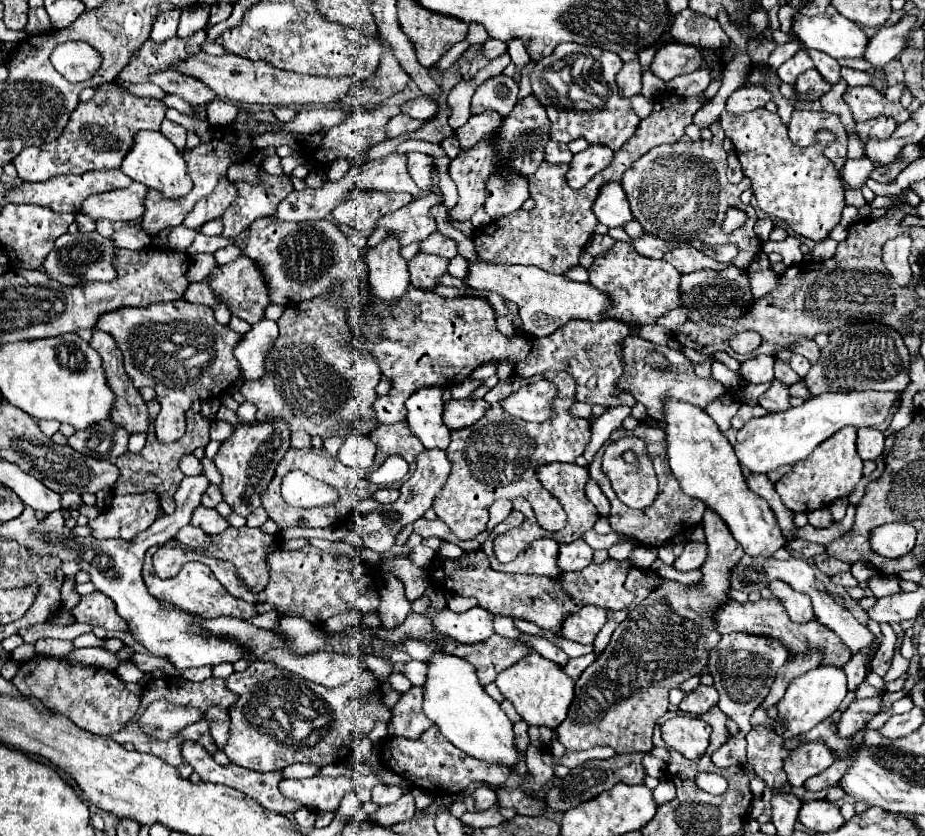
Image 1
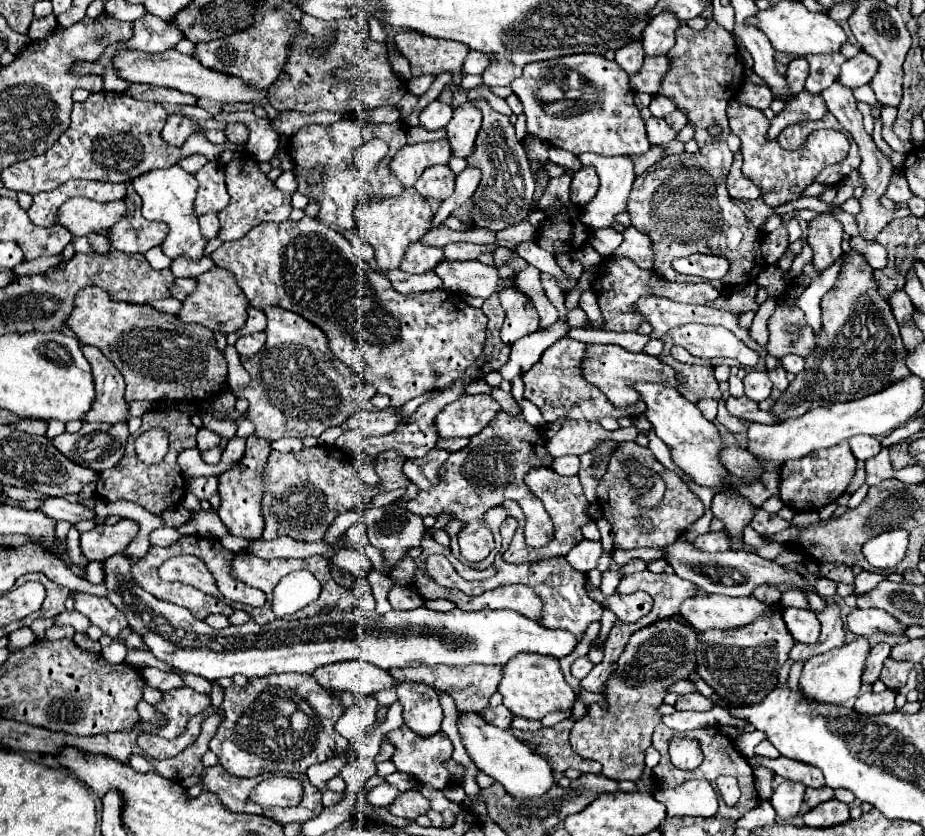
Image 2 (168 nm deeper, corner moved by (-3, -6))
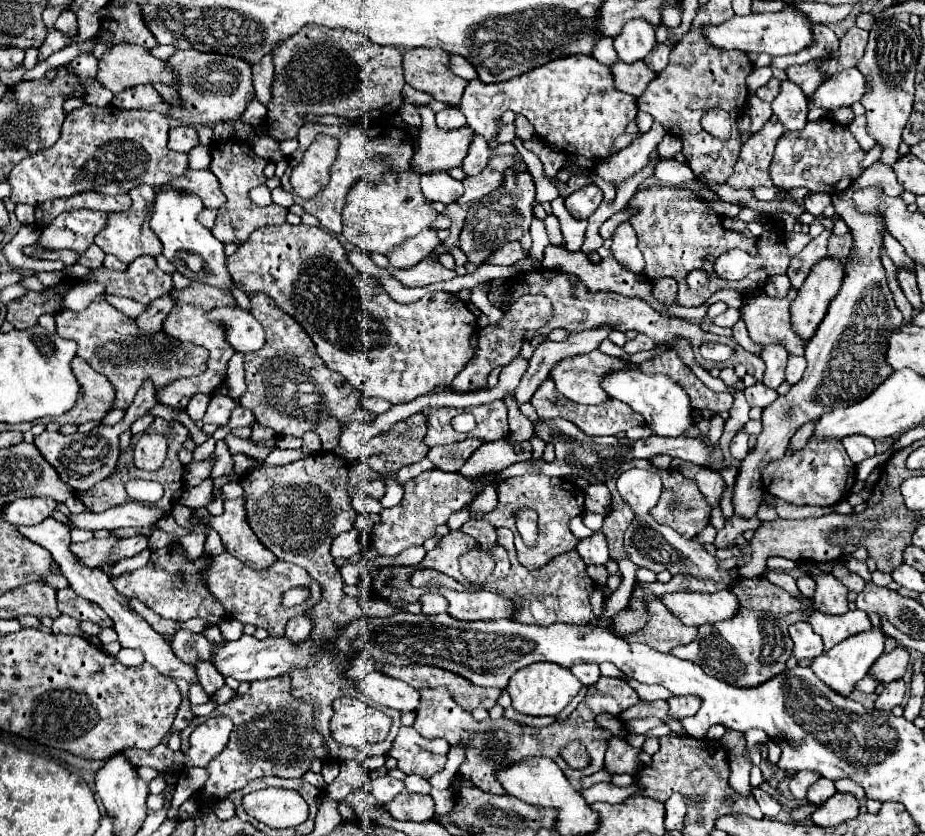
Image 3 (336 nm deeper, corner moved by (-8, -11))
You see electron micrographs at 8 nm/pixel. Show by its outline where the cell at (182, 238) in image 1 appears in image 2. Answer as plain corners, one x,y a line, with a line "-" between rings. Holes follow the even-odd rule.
178,257
173,260
170,269
174,273
174,277
198,277
206,269
212,269
212,267
214,267
214,263
210,257
200,259
200,263
192,263
192,261
186,261
184,257

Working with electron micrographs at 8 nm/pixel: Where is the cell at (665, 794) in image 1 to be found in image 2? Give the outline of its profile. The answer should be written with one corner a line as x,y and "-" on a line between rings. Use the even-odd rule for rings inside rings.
692,779
672,789
654,789
652,795
664,803
668,817
712,817
718,811
718,797
708,781

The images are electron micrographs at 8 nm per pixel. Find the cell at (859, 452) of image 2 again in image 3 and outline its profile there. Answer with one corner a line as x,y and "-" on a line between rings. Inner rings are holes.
853,434
853,436
847,436
845,440
841,440
841,444
845,446
845,450
847,450
853,464
859,464
859,462
875,456
875,444
867,436

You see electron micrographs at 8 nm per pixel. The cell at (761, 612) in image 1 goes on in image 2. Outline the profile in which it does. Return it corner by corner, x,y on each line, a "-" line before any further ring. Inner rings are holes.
704,595
690,597
680,605
680,615
690,621
696,631
708,629
734,629
752,623
766,611
764,603
748,597
728,595

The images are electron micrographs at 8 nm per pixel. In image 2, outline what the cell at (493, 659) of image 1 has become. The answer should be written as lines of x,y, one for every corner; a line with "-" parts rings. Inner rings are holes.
418,665
418,667
404,667
404,669
390,669
388,671
398,681
416,681
434,687
440,693
448,693
458,711
476,711
488,707
488,699
496,693
498,683
502,679
502,667
480,667
480,665
468,665
468,667
450,667
450,665

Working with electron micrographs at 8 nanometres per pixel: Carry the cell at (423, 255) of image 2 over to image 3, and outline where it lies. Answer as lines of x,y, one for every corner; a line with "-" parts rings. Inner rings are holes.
429,230
429,232
421,232
419,236
405,240
405,244
401,244
401,248
393,250
387,258
393,268
405,270
405,268
413,268
415,264
425,260
437,246
441,246
441,240
437,238
437,232

